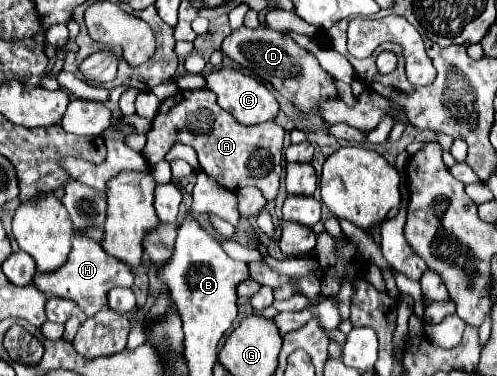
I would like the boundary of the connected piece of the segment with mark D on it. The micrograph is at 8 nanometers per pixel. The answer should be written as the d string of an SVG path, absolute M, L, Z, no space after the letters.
M242 26L234 30L228 38L224 38L222 52L228 58L232 58L238 66L252 72L256 78L272 84L282 96L292 100L302 112L318 114L316 110L318 102L328 96L336 96L336 86L332 82L332 76L322 70L316 56L300 48L290 36L278 30L268 30L268 26L258 26L258 28Z

